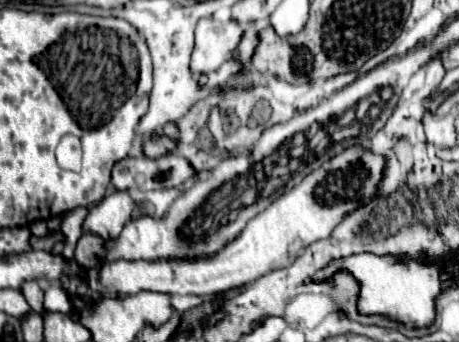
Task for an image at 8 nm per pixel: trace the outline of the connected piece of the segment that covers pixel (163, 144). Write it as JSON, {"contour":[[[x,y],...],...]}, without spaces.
{"contour":[[[154,135],[150,141],[144,143],[144,153],[146,153],[148,157],[156,159],[156,157],[162,157],[162,155],[170,153],[174,147],[176,147],[176,143],[170,141],[168,137],[164,137],[164,135]]]}

